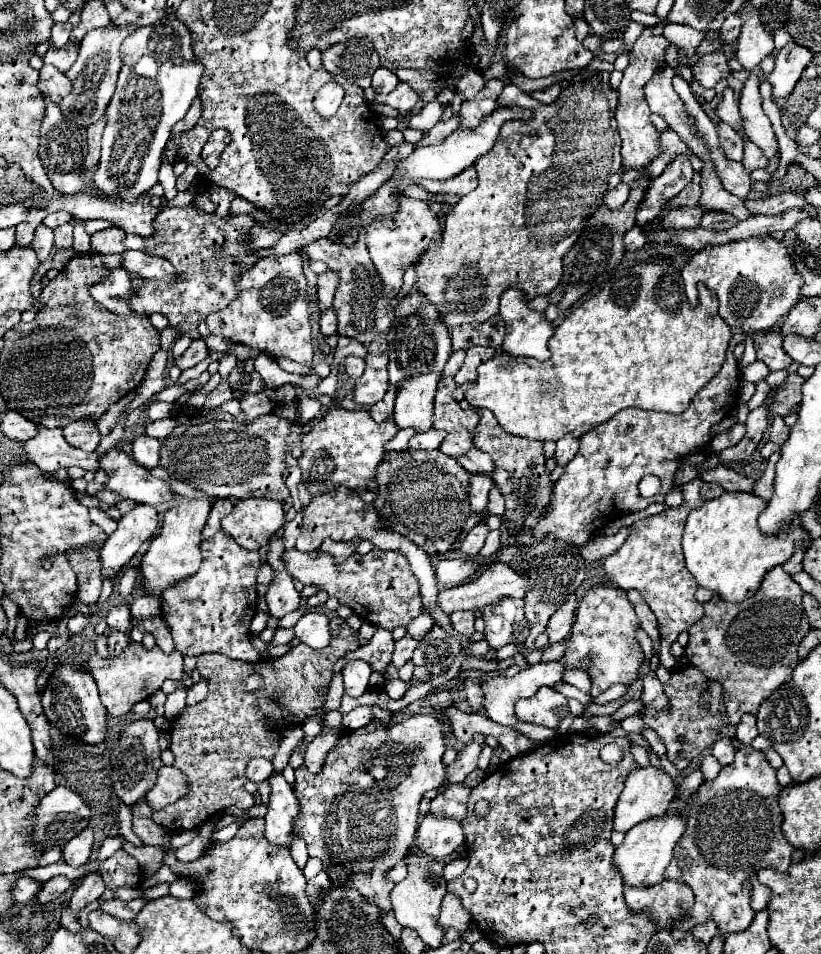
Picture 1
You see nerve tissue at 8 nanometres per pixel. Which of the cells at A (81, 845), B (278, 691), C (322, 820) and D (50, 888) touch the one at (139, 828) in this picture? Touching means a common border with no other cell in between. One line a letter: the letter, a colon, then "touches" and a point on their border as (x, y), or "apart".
A: apart
B: touches (159, 824)
C: apart
D: apart

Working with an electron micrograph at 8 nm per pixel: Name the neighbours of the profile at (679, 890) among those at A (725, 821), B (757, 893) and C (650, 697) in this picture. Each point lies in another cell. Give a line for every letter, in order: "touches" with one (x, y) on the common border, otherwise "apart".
A: touches (693, 897)
B: apart
C: apart

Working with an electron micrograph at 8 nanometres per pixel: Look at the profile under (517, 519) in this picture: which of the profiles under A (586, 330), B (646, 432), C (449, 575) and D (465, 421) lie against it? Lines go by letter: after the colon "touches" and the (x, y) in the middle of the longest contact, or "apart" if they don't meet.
A: touches (504, 429)
B: touches (546, 510)
C: apart
D: touches (476, 425)

